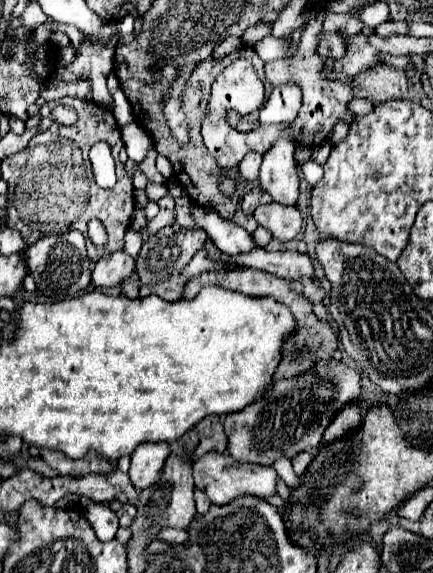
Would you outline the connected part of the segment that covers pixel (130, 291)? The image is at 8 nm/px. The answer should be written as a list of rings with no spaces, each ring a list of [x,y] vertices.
[[[133,272],[133,276],[125,284],[121,284],[121,290],[123,290],[123,296],[127,296],[127,298],[135,298],[137,296],[137,292],[139,292],[137,272]]]

